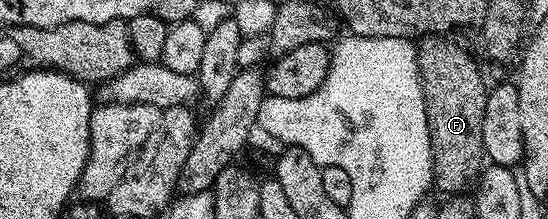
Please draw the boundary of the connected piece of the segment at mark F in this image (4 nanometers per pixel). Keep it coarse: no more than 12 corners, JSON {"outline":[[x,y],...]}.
{"outline":[[451,39],[417,47],[433,183],[466,192],[485,166],[489,83]]}

